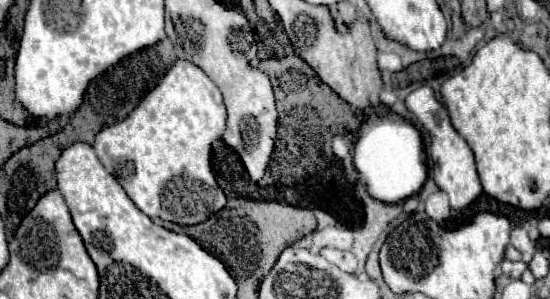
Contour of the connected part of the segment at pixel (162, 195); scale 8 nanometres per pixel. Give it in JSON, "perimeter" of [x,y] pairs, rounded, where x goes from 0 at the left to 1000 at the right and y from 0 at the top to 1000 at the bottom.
{"perimeter":[[[324,197],[225,405],[175,452],[171,505],[269,726],[356,753],[411,686],[411,652],[382,565],[382,498],[407,425],[411,358],[396,284],[360,217]]]}

